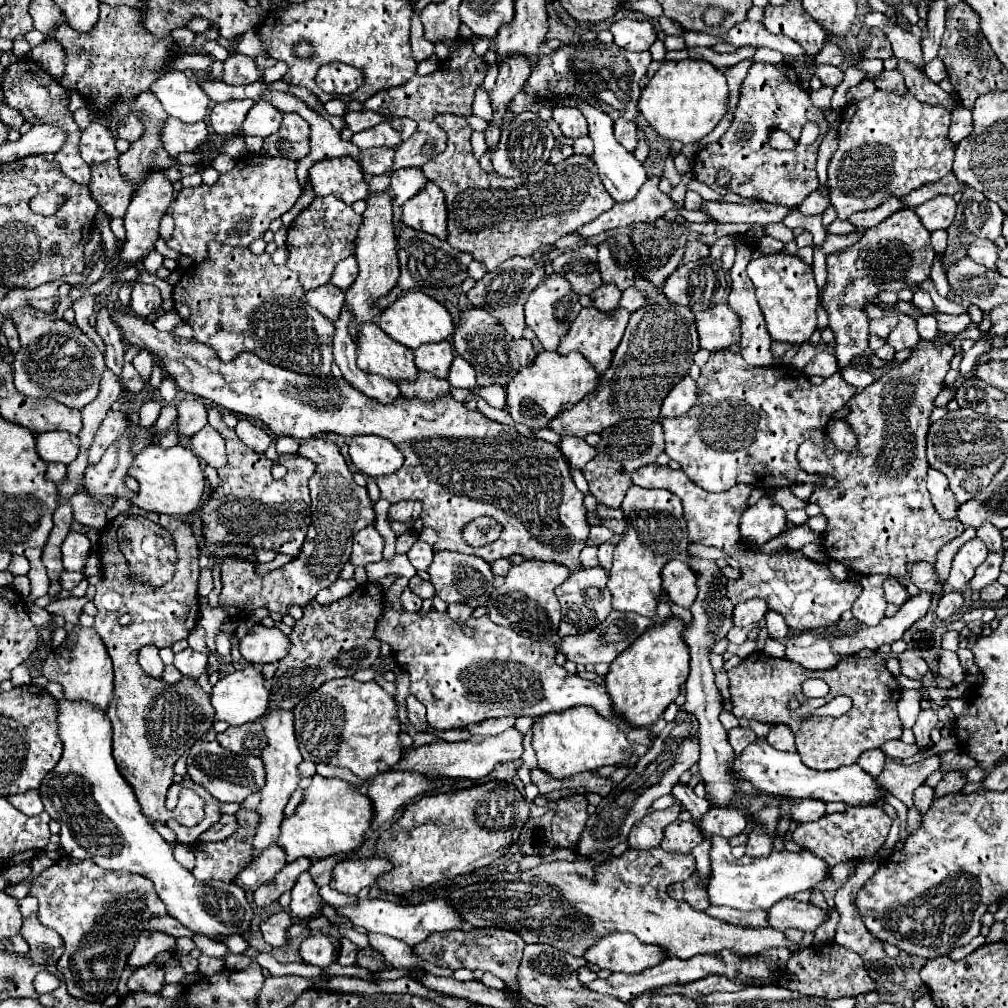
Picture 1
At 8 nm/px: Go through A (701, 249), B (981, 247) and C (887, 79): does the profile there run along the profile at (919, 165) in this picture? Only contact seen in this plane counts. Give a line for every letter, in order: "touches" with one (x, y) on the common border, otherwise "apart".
A: apart
B: apart
C: touches (892, 90)

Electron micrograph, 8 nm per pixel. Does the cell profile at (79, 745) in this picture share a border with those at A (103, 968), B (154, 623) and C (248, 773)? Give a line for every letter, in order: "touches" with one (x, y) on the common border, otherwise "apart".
A: touches (126, 871)
B: touches (121, 773)
C: apart

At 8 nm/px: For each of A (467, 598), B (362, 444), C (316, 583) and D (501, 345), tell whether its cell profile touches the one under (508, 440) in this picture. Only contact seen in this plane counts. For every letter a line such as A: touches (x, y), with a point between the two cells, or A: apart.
A: touches (465, 553)
B: touches (392, 443)
C: touches (307, 439)
D: apart

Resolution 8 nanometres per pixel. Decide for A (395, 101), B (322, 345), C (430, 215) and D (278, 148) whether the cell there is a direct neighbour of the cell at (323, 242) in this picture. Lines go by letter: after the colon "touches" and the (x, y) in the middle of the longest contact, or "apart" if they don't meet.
A: apart
B: touches (297, 277)
C: apart
D: apart

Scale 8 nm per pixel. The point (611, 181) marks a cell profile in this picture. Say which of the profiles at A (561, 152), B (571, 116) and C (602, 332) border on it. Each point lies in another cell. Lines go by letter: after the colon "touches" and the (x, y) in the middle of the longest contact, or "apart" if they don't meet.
A: apart
B: touches (585, 118)
C: apart

